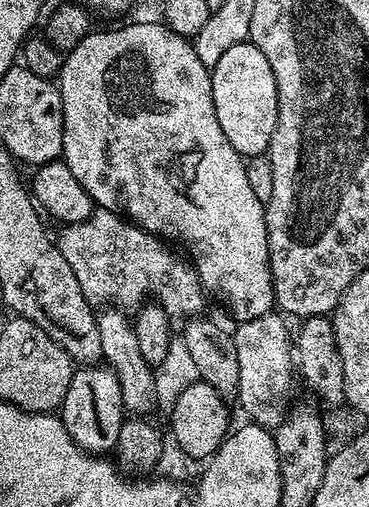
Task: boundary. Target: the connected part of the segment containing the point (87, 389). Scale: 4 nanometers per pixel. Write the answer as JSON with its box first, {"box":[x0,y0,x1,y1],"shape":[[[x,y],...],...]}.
{"box":[58,363,126,455],"shape":[[[104,363],[77,368],[70,379],[66,399],[60,404],[58,416],[64,422],[66,431],[72,436],[74,443],[87,453],[104,455],[115,450],[118,431],[126,419],[118,375]]]}

